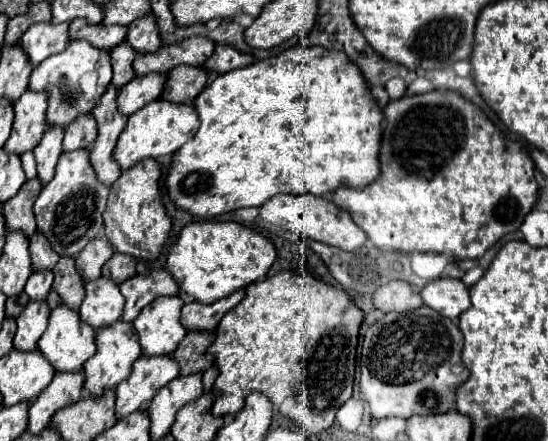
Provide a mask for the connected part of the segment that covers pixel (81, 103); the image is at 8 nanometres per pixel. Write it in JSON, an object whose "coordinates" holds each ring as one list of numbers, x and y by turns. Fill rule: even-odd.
{"coordinates":[[71,40,63,52,53,54,33,70,29,88,49,92,47,124,67,128,79,114,93,110,93,104,97,104,97,100,111,84,111,76,113,74,107,50,93,48,87,40]]}

